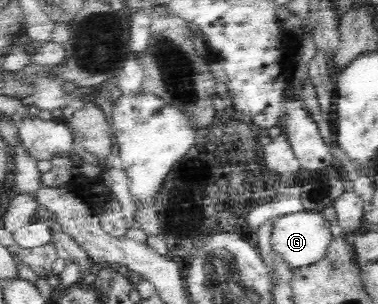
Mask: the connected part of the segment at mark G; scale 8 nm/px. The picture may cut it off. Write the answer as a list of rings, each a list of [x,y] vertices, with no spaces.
[[[301,210],[299,213],[280,216],[275,220],[271,235],[271,249],[273,254],[277,253],[287,263],[287,267],[293,269],[308,267],[325,257],[327,246],[333,238],[329,221],[321,213]]]

